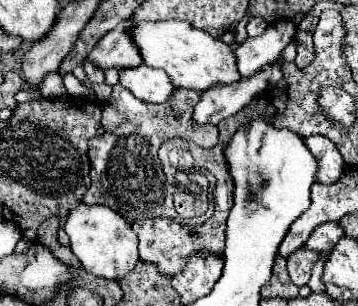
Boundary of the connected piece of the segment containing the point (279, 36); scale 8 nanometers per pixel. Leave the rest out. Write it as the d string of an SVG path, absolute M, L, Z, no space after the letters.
M280 19L278 27L270 25L260 37L254 37L254 39L248 37L236 49L240 75L252 77L262 67L278 61L282 49L294 39L294 35L296 35L296 23L292 19Z

